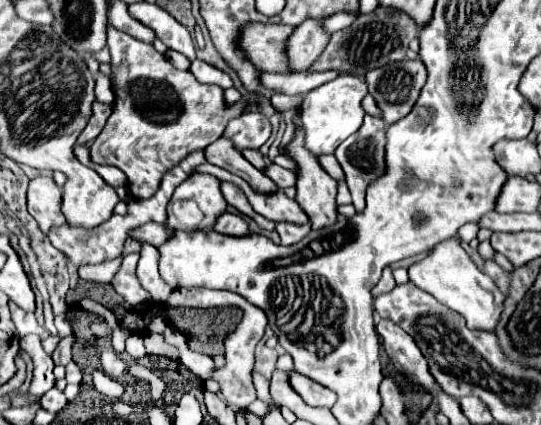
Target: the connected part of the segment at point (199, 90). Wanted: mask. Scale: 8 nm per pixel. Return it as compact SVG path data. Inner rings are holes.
M108 29L108 49L112 55L112 83L116 91L114 113L90 147L90 157L98 165L114 165L128 177L128 191L134 199L152 197L162 175L176 167L188 153L206 149L222 136L230 119L242 115L246 103L226 105L218 85L200 83L190 71L176 69L154 45L142 43L118 29ZM150 131L158 131L150 139Z

